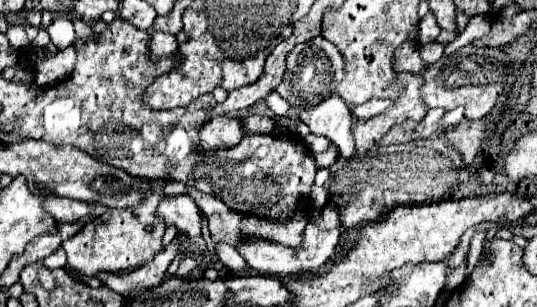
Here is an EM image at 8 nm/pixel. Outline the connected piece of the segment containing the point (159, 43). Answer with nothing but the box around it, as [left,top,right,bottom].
[150,32,178,60]

